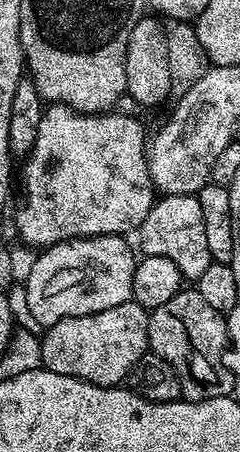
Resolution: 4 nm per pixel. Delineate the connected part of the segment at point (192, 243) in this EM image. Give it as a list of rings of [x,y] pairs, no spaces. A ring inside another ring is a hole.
[[[195,195],[160,196],[137,230],[138,248],[143,248],[142,252],[146,256],[161,255],[161,259],[177,263],[177,271],[181,271],[183,278],[191,283],[198,282],[205,267],[213,264],[209,255],[209,243],[213,237],[207,234],[209,222],[201,216],[205,205],[199,199]]]

